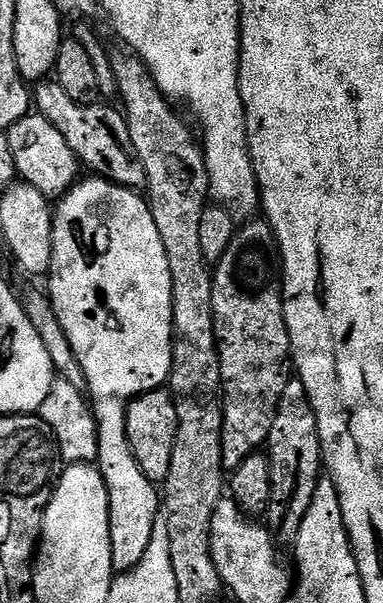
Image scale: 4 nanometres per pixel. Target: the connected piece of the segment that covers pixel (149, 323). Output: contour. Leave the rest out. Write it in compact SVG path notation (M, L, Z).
M101 178L79 179L78 183L57 201L53 209L54 233L52 234L52 266L48 273L50 280L49 295L52 297L56 318L67 335L68 342L75 352L76 360L87 379L88 399L94 410L94 417L98 423L98 458L96 467L102 473L108 498L110 499L110 541L112 542L112 562L115 573L121 574L132 570L144 558L144 550L148 550L152 530L156 518L160 515L160 492L155 484L148 478L144 478L144 470L136 462L136 458L130 449L130 443L126 437L126 406L135 396L143 396L145 392L151 392L163 387L169 381L172 370L172 350L174 349L174 319L172 318L172 270L168 270L168 254L164 250L164 242L160 242L160 230L156 230L156 222L152 222L149 203L142 200L137 191L125 188L119 184L113 184L111 180Z

